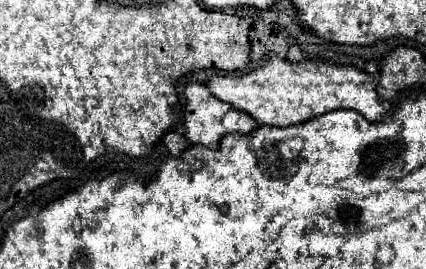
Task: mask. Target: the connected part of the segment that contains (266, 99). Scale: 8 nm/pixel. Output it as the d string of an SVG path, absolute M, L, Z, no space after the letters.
M267 54L255 70L249 70L245 74L211 76L207 80L207 88L219 100L251 114L259 124L269 126L291 126L341 108L357 110L359 114L367 116L369 122L377 122L385 114L383 106L379 104L375 86L369 82L369 76L365 72L353 66L321 60L301 60L299 64L293 64L289 60L281 60L275 54Z

